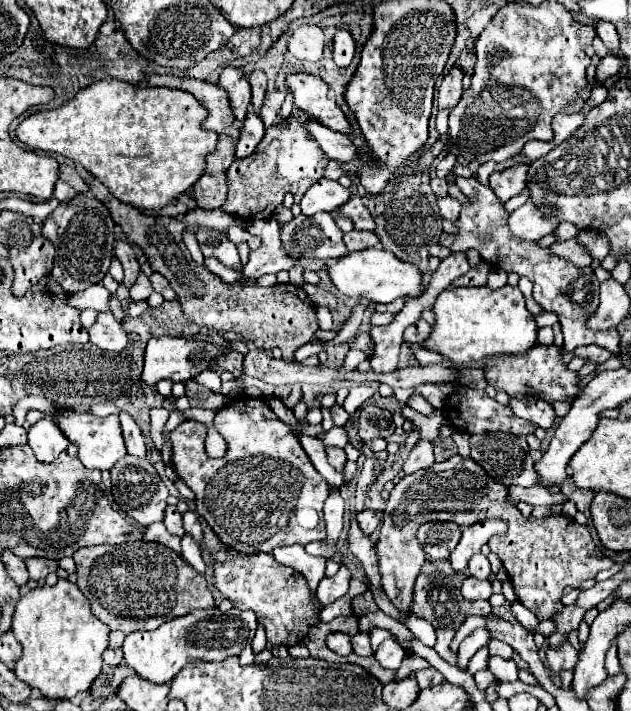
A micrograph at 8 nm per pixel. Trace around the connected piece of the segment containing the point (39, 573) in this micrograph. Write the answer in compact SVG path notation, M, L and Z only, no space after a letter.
M25 559L25 565L29 569L29 579L45 579L49 571L57 569L57 561L53 559Z

